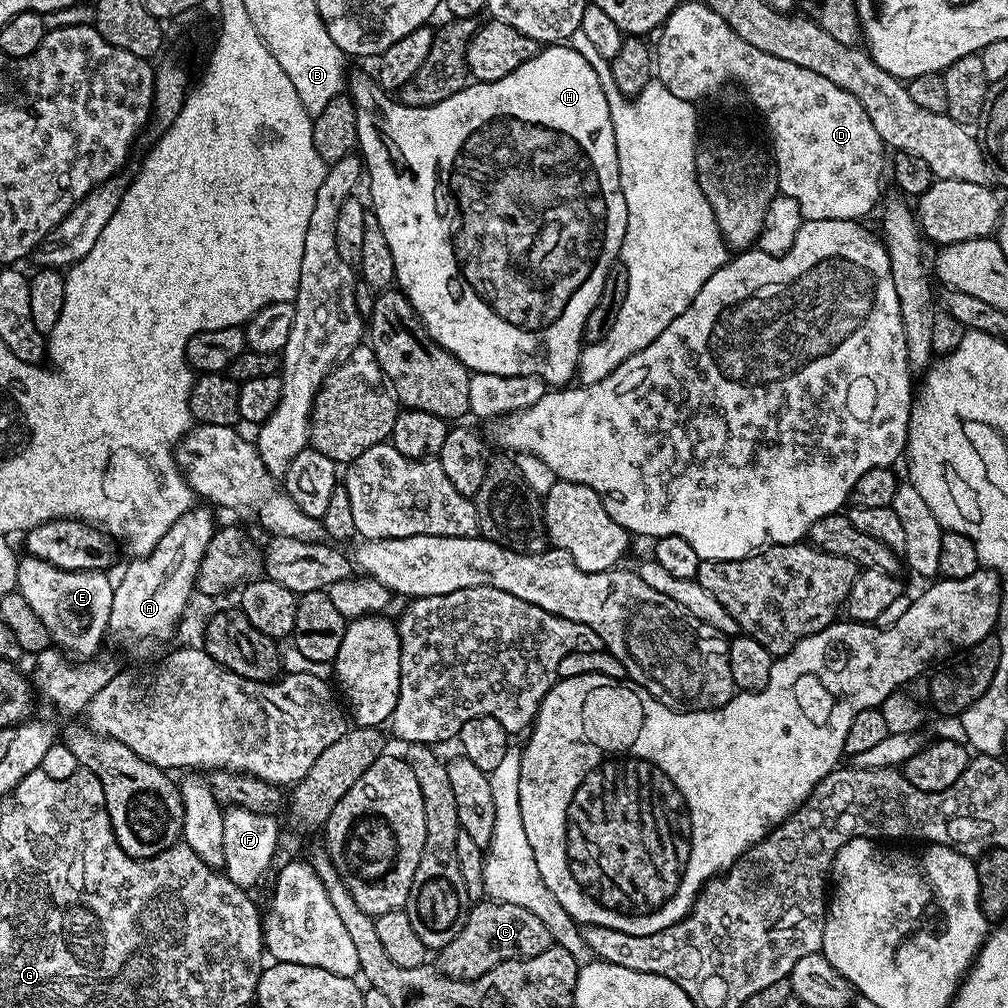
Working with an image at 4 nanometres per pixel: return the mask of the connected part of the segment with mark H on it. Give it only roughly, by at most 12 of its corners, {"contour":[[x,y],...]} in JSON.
{"contour":[[594,66],[349,75],[399,291],[469,373],[576,376],[626,234]]}

